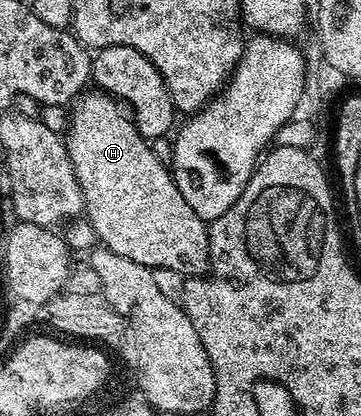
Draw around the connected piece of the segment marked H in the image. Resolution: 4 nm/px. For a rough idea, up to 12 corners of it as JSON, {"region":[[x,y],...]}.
{"region":[[88,90],[64,146],[103,247],[203,276],[209,225],[123,100]]}

